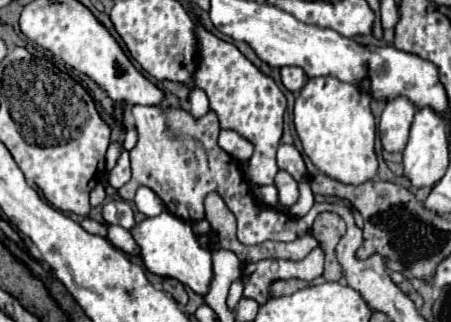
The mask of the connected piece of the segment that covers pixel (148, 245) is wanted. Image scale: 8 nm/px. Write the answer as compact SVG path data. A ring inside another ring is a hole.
M163 211L157 217L149 217L137 223L137 227L131 229L131 233L141 247L141 261L151 273L159 277L177 279L179 283L187 285L199 297L207 295L207 287L211 287L211 279L213 279L211 251L199 245L187 221L179 219L177 215L171 215L171 211Z

